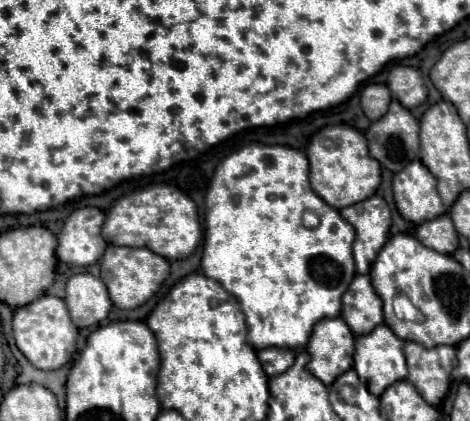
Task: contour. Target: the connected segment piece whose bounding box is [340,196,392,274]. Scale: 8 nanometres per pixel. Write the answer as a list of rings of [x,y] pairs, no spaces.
[[[370,196],[360,204],[342,208],[340,214],[356,230],[356,242],[354,242],[356,270],[358,274],[368,274],[372,260],[376,258],[376,254],[380,252],[380,248],[388,238],[392,224],[390,208],[382,196]]]

